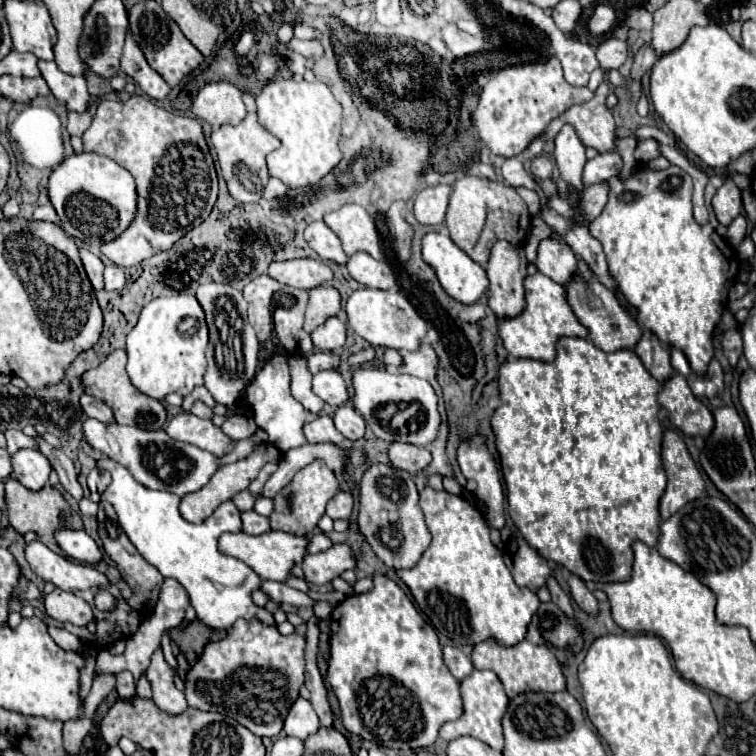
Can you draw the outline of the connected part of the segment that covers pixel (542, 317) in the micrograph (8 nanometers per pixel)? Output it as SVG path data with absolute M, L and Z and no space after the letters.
M535 273L525 279L525 299L527 299L527 307L519 317L499 321L499 335L503 339L505 349L513 357L553 361L555 345L557 345L559 337L583 337L585 339L589 335L587 327L581 325L579 319L575 317L575 313L567 301L565 287L555 283L547 275Z

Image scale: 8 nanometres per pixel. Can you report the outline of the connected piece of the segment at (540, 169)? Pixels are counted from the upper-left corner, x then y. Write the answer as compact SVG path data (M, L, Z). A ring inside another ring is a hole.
M541 155L541 157L535 157L531 161L531 173L537 177L537 179L549 179L551 173L553 173L553 165L549 161L549 157Z

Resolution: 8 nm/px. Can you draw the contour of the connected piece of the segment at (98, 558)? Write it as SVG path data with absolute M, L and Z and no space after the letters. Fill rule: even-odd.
M57 529L55 533L59 547L75 561L97 565L105 559L101 547L89 537L85 531L71 531L71 529Z

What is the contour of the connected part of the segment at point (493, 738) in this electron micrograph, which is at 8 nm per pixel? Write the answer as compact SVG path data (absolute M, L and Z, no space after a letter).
M475 669L467 679L461 681L461 697L463 697L463 715L457 721L445 723L439 731L439 737L445 741L453 741L457 737L469 735L469 737L475 737L475 739L487 743L495 751L503 751L501 719L503 719L503 713L507 711L509 697L505 695L505 689L503 689L499 677L493 671Z

